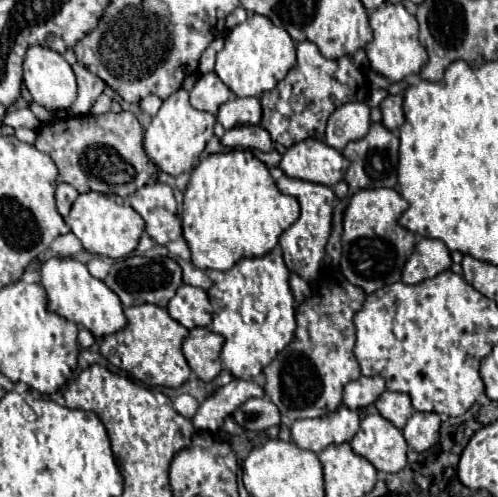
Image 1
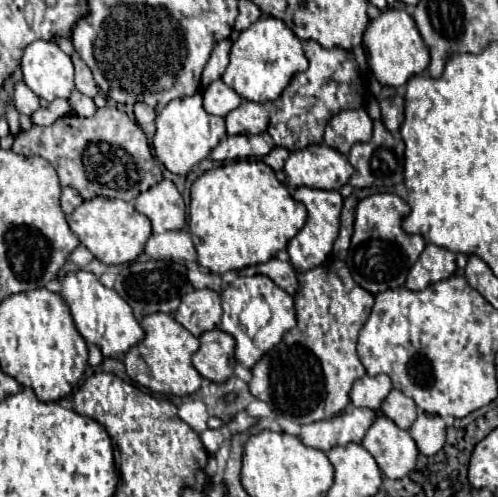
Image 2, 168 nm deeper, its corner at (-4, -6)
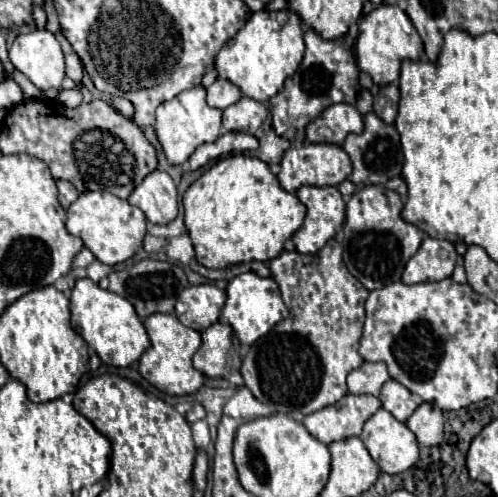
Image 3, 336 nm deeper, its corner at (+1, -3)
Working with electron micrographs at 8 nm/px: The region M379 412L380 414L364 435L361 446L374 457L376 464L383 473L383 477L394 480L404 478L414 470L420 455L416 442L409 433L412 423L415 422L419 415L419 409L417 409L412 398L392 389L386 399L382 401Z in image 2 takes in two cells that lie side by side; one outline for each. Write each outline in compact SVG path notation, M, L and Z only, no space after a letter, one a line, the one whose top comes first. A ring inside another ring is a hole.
M394 389L382 401L379 412L390 418L391 422L394 422L398 428L406 431L409 431L419 415L419 409L417 409L414 400Z
M382 414L368 428L361 446L374 457L383 477L394 480L413 471L420 455L409 431L398 428Z

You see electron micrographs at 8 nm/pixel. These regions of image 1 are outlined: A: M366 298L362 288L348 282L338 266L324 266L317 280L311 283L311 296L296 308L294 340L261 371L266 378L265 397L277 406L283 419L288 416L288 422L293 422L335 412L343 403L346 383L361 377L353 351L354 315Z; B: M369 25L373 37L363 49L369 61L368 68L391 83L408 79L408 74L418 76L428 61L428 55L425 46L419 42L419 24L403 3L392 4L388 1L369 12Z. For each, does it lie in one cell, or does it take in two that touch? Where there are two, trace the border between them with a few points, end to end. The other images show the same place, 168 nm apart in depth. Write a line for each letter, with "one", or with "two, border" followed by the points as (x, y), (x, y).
A: one
B: one

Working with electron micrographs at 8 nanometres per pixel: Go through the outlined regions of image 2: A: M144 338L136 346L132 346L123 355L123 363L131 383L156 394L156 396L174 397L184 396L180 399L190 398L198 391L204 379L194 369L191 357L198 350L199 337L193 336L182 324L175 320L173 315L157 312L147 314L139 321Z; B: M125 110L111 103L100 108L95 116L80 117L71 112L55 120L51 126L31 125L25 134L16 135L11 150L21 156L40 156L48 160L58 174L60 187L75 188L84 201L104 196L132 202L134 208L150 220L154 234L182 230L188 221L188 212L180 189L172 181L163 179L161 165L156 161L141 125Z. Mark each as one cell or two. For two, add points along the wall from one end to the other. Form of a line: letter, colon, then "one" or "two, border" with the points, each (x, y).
A: one
B: two, border (162, 180), (142, 191), (131, 201)

